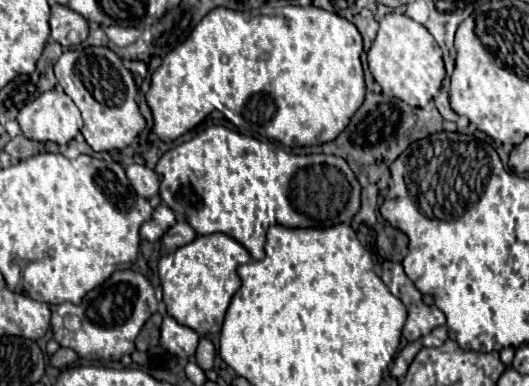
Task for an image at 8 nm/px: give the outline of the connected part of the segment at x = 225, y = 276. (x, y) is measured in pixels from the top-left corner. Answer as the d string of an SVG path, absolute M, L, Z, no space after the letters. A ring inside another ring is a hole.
M226 234L198 236L194 242L163 256L158 264L158 273L163 290L162 300L168 314L202 336L218 334L222 330L230 300L240 288L236 268L240 264L248 264L250 260L248 250Z

